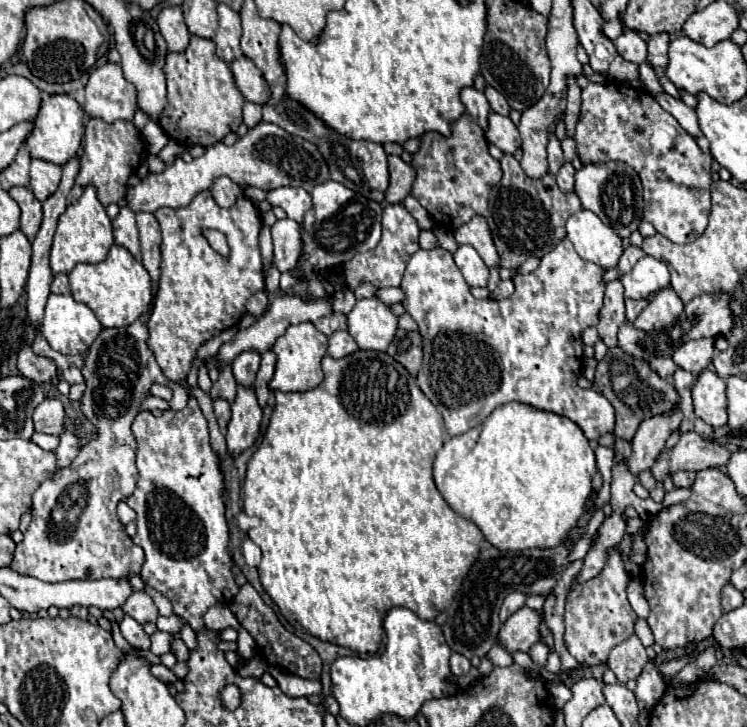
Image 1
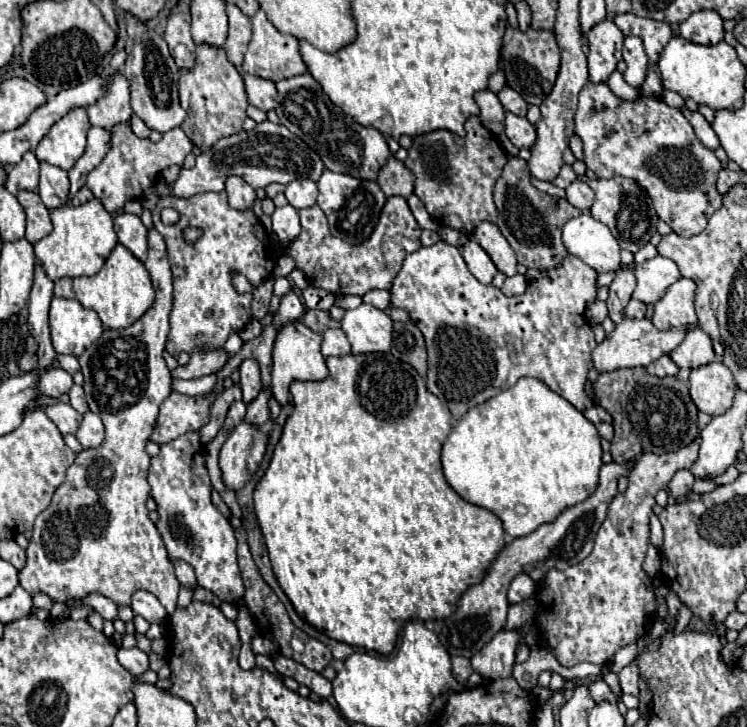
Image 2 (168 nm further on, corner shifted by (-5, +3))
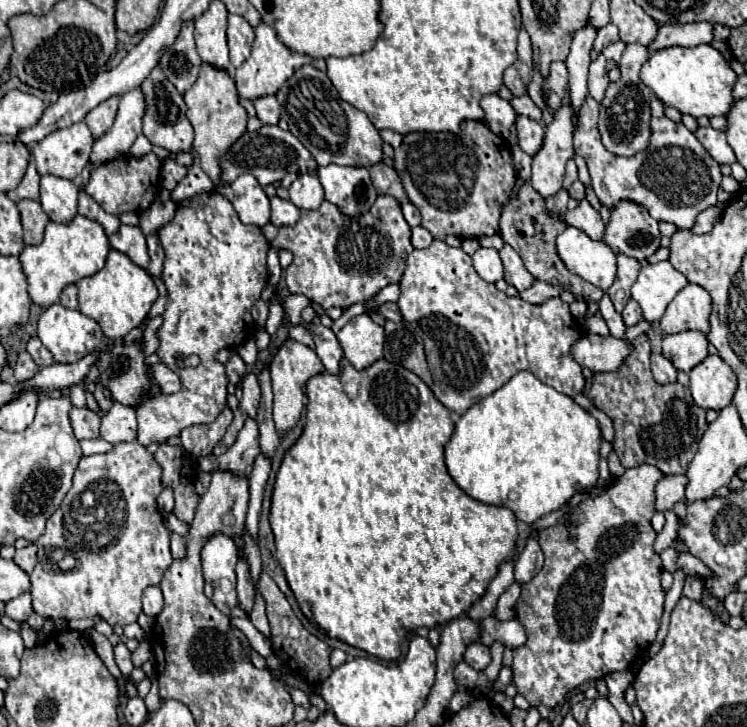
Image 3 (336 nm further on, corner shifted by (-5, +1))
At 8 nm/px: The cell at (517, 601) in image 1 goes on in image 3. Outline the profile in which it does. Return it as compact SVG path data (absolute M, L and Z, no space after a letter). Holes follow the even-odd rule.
M531 538L525 550L515 560L515 582L519 586L525 586L527 582L531 582L531 578L535 578L535 574L539 574L541 566L543 566L543 552L537 544L537 538Z

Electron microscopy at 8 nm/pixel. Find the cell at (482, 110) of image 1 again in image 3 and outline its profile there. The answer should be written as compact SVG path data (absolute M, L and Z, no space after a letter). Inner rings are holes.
M487 94L481 98L481 108L485 110L485 124L501 138L509 140L511 126L515 124L515 110L499 94Z

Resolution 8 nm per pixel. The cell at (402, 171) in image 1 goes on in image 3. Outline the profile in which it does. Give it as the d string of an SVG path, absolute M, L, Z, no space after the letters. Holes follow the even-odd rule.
M377 162L375 166L371 166L371 180L373 180L377 194L389 194L397 198L401 204L407 202L407 192L403 190L403 184L399 182L397 172L391 166L383 162Z

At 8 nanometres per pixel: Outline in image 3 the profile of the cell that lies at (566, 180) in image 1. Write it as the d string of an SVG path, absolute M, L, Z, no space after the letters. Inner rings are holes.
M581 200L575 210L567 212L567 214L565 214L565 222L567 222L569 226L575 226L575 228L583 230L583 232L589 234L593 240L601 240L601 238L603 238L605 222L603 222L601 214L599 214L587 200Z

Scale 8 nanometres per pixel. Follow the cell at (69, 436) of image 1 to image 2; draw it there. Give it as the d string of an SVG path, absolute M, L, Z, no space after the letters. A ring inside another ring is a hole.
M87 412L83 416L83 422L79 426L79 432L75 434L77 440L83 444L83 448L95 448L95 446L101 446L103 440L105 440L105 428L103 428L103 420L93 414L93 412Z

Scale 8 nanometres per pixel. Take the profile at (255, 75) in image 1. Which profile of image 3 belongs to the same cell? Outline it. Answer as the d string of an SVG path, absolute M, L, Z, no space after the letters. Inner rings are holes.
M273 94L263 96L263 98L255 98L253 106L257 110L257 118L263 124L277 124L279 122L279 102Z

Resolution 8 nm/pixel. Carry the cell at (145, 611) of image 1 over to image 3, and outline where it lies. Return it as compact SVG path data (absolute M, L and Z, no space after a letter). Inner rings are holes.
M151 586L143 592L143 614L147 616L159 616L159 610L163 610L163 594L159 588Z

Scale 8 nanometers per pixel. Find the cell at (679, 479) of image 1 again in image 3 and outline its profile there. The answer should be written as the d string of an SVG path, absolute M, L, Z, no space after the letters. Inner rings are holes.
M669 474L665 476L659 484L657 484L657 502L655 508L665 512L671 510L675 502L683 500L685 494L685 486L687 486L687 476L685 474Z

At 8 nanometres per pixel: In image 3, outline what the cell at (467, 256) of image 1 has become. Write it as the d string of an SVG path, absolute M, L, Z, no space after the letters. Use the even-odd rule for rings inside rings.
M479 248L473 254L473 266L485 282L493 284L503 278L503 264L499 260L497 250L493 250L493 248Z

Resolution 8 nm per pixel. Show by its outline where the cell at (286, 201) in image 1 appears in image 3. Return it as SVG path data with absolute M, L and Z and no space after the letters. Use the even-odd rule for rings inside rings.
M303 174L299 176L291 186L289 186L289 196L291 202L297 208L313 210L319 208L323 202L323 188L317 178L317 174Z

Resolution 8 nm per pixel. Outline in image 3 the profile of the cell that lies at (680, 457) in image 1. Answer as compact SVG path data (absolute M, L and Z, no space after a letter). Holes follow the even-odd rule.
M655 466L629 468L605 490L605 494L587 498L577 506L571 514L571 526L557 524L539 534L545 564L543 570L521 588L517 620L527 630L527 644L513 650L513 682L531 706L545 704L553 708L563 702L567 692L583 682L629 668L635 656L655 640L665 592L659 584L661 558L653 552L657 534L651 526L651 516L655 512L655 486L663 476L665 474L659 474ZM569 532L575 534L575 542L565 538Z

